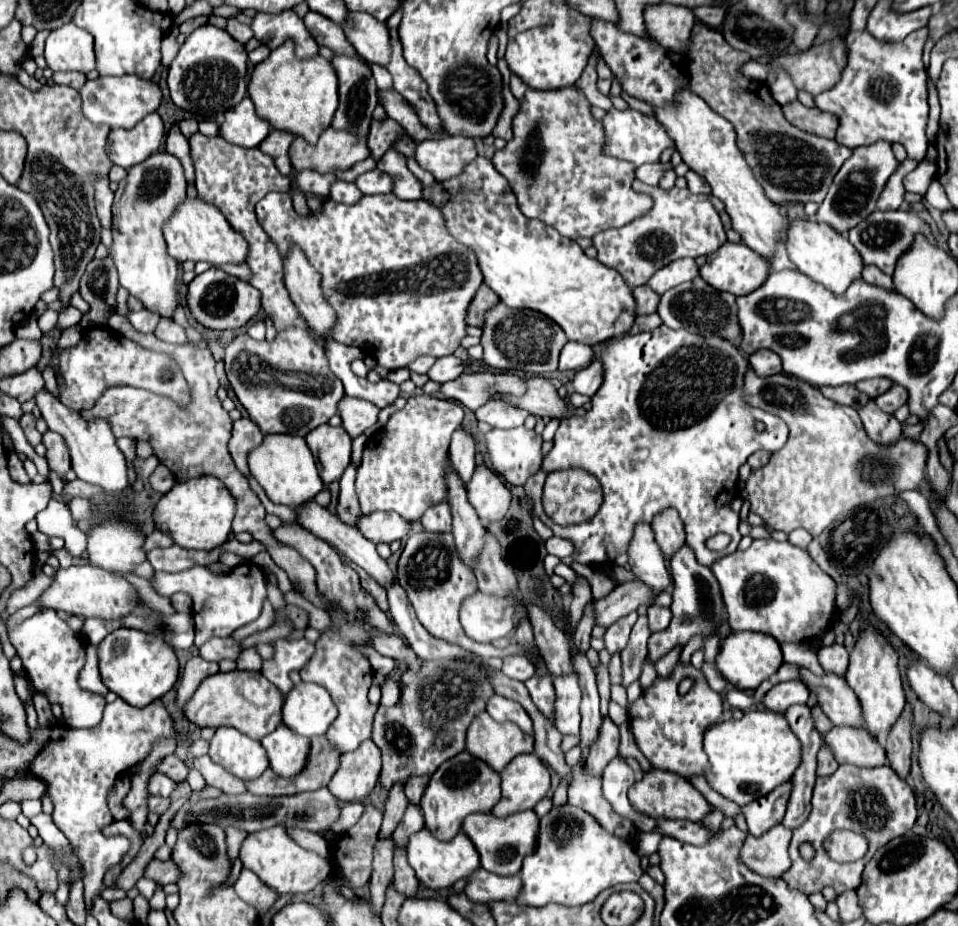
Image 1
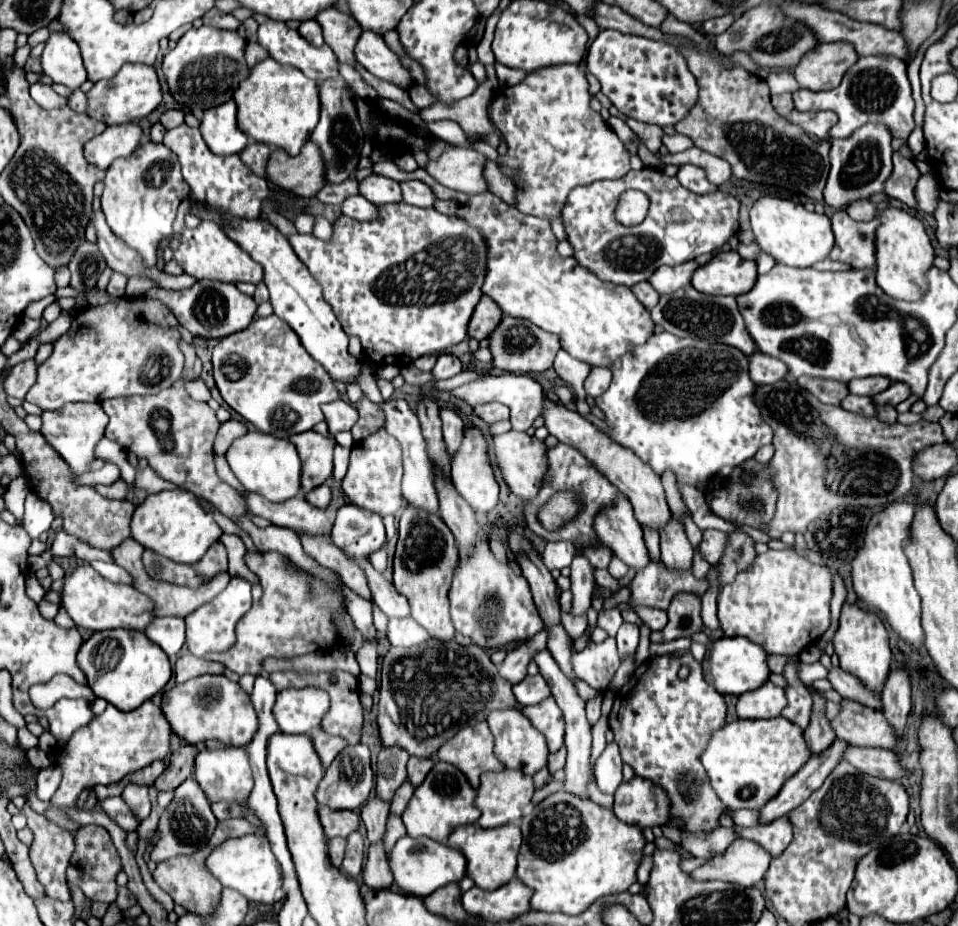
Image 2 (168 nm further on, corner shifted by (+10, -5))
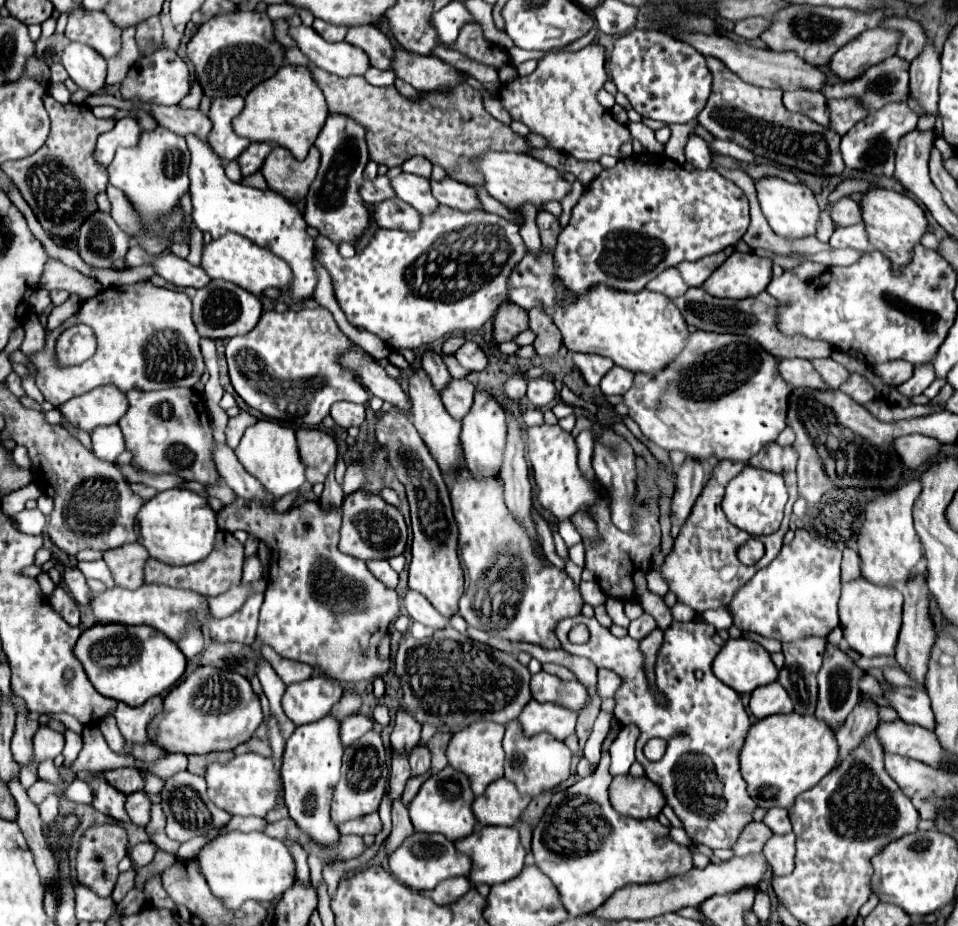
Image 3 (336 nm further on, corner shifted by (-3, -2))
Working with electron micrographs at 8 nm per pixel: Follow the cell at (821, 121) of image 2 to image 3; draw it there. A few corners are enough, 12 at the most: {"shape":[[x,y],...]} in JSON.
{"shape":[[830,100],[830,128],[844,136],[868,112],[852,100]]}

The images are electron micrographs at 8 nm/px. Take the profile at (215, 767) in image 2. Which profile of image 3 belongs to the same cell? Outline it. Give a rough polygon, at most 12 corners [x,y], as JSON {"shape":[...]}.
{"shape":[[260,754],[210,764],[210,800],[264,818],[276,804],[276,770]]}

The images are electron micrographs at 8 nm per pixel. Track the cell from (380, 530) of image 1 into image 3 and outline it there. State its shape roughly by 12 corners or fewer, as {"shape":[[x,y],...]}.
{"shape":[[366,490],[344,498],[338,548],[354,558],[404,552],[398,508]]}

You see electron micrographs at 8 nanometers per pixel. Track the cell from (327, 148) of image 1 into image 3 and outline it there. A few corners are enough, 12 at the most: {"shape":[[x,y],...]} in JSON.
{"shape":[[274,148],[264,160],[270,190],[290,202],[306,198],[320,168],[310,148],[296,160]]}

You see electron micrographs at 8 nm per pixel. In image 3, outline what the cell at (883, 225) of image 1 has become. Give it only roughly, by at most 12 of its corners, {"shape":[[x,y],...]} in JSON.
{"shape":[[864,224],[836,228],[832,248],[868,250]]}

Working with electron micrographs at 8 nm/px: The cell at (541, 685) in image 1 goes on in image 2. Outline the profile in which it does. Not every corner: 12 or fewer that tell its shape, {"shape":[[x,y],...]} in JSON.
{"shape":[[527,675],[513,685],[521,705],[537,705],[551,697],[541,675]]}

